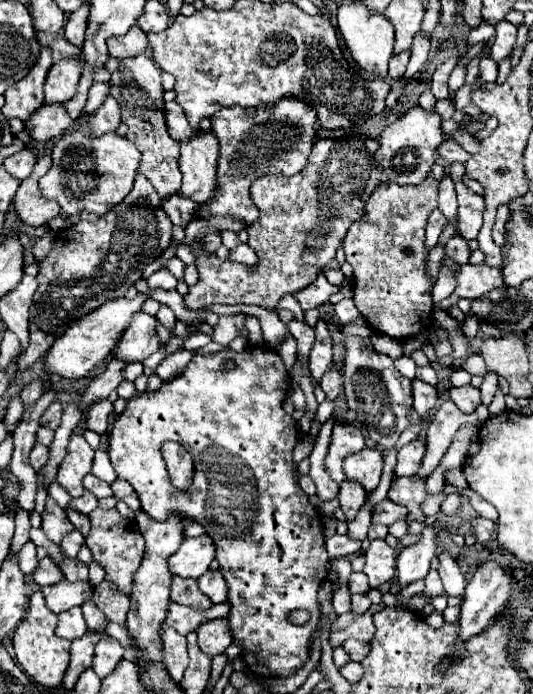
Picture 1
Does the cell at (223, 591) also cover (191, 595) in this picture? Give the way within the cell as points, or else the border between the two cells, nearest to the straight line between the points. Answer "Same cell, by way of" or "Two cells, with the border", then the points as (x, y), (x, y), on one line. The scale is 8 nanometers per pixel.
Two cells, with the border (197, 579), (197, 582), (199, 583), (199, 588), (207, 596), (209, 596), (209, 598), (214, 602), (214, 604)

